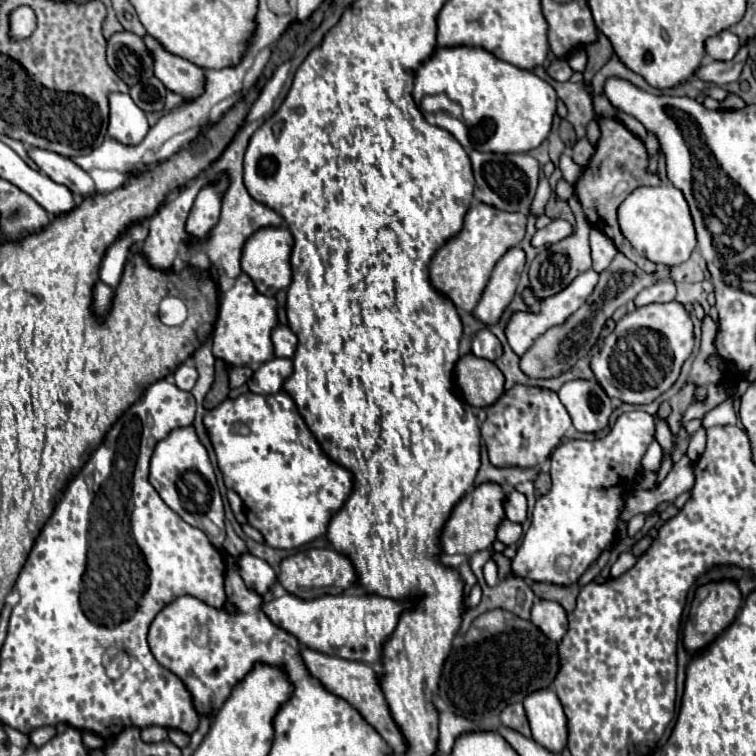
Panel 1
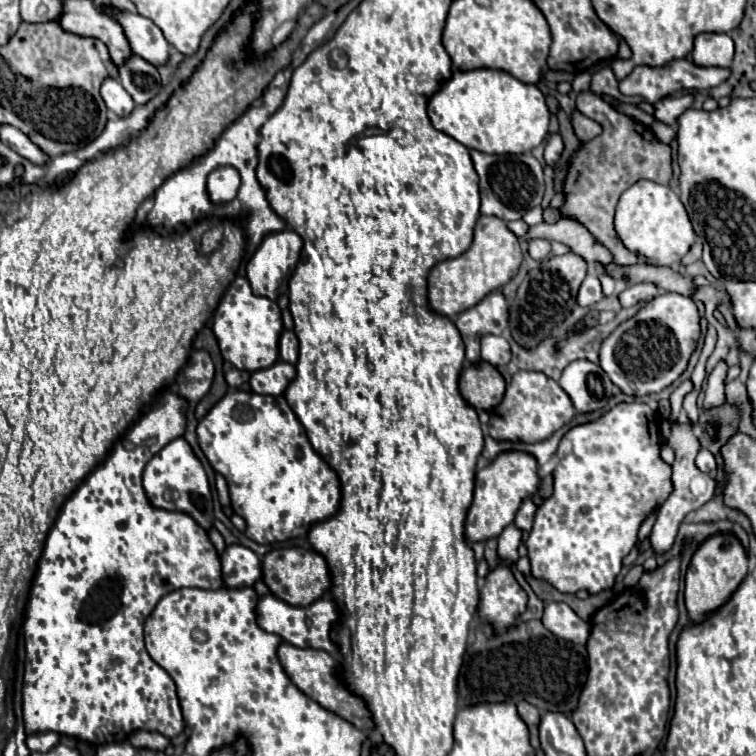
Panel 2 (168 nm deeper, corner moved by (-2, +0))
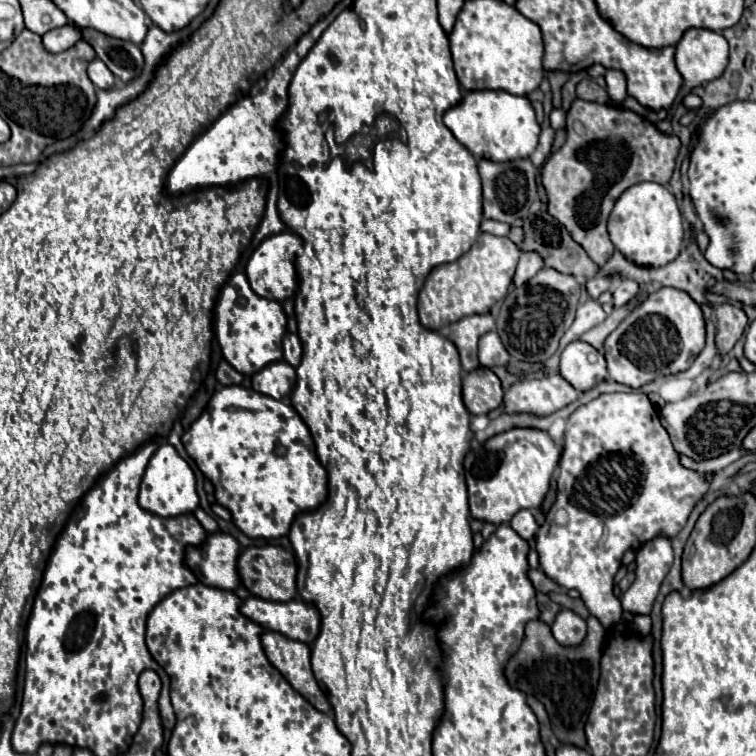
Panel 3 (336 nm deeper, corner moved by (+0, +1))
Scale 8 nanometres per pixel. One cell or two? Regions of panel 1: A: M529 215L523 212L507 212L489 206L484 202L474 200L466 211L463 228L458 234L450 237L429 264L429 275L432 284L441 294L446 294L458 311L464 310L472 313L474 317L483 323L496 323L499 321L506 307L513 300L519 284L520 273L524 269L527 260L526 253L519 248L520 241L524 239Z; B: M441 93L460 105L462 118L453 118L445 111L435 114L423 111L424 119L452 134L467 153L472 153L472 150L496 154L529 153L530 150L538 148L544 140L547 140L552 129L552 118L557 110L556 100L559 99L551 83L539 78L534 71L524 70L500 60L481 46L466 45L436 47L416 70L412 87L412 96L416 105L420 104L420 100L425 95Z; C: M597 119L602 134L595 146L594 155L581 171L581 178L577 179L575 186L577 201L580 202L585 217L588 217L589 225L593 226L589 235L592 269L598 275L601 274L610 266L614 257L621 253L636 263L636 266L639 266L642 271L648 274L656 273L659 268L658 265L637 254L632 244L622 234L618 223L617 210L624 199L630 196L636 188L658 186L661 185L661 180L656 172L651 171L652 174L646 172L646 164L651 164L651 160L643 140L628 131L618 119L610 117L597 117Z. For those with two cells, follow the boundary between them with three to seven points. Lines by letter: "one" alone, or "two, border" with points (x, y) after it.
A: two, border (518, 246), (514, 245), (509, 248), (494, 264), (488, 281), (472, 312)
B: one
C: two, border (593, 228), (599, 229), (619, 252)

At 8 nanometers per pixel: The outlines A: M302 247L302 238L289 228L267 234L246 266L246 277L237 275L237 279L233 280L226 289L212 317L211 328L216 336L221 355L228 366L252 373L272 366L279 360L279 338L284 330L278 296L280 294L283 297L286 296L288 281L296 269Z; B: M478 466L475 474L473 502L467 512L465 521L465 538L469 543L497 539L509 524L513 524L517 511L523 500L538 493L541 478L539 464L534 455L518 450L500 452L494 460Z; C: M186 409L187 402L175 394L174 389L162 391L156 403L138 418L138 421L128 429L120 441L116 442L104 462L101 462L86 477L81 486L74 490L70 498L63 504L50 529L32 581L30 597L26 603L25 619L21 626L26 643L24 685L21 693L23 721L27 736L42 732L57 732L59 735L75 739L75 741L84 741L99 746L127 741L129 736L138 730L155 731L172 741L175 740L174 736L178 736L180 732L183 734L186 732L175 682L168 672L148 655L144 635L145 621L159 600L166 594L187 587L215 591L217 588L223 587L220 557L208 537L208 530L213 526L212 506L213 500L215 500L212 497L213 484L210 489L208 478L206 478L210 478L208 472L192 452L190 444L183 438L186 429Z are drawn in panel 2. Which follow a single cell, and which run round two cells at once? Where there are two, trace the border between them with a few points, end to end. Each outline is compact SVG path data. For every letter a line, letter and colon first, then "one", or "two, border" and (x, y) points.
A: two, border (246, 276), (250, 289), (254, 293), (277, 301)
B: one
C: two, border (182, 437), (169, 441), (145, 464), (142, 489), (155, 507), (187, 513), (207, 531)

